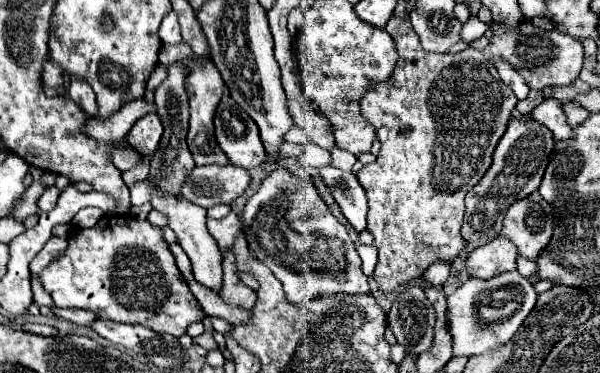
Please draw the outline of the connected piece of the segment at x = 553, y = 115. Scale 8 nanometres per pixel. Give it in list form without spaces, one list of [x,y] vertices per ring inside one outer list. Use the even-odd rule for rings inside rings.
[[[547,98],[533,112],[517,114],[517,116],[519,116],[519,120],[533,120],[533,122],[547,126],[553,132],[555,140],[567,140],[573,136],[573,128],[565,120],[561,102],[557,102],[555,98]]]

